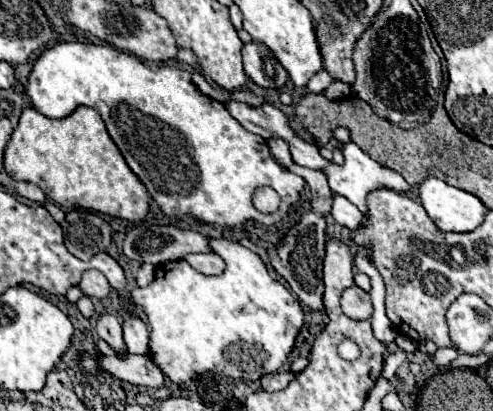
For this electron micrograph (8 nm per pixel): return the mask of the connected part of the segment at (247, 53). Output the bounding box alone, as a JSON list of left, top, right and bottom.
[243,40,289,88]

